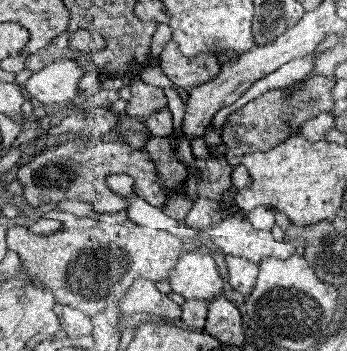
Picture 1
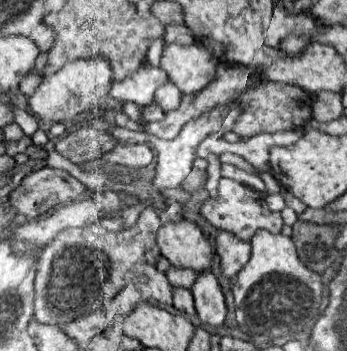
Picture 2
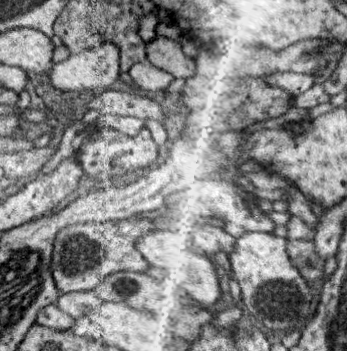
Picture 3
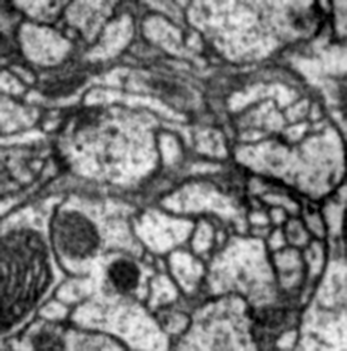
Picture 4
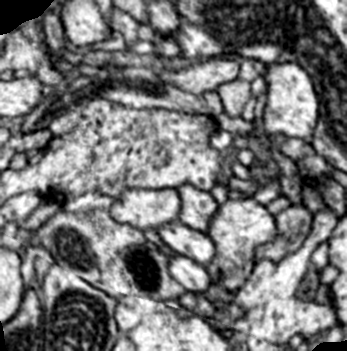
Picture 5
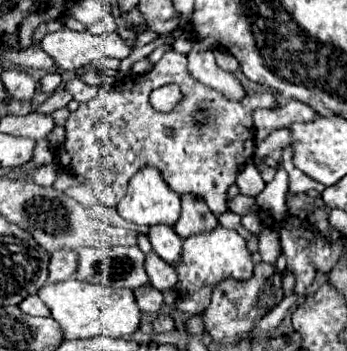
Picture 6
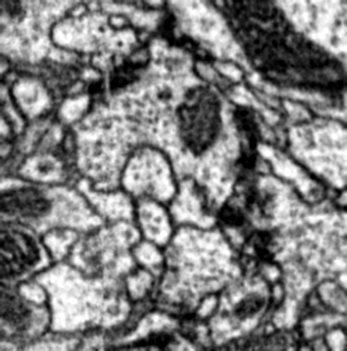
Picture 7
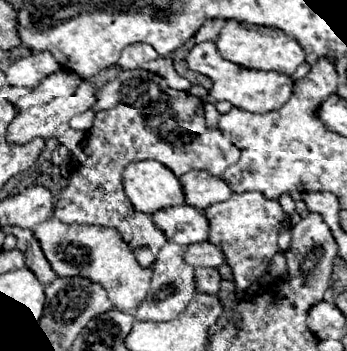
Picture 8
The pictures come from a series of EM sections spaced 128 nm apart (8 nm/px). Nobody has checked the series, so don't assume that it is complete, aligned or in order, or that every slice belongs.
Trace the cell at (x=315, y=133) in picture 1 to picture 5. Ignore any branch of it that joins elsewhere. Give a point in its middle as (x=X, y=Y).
(x=250, y=69)

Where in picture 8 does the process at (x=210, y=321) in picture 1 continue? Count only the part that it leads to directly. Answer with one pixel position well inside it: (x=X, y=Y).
(x=187, y=225)

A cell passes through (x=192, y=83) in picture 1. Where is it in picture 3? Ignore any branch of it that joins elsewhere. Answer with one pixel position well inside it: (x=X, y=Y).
(x=165, y=54)

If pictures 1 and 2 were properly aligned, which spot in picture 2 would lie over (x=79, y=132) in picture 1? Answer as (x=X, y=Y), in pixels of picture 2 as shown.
(x=81, y=152)

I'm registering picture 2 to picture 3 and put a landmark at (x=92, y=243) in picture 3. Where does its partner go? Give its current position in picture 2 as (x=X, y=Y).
(x=88, y=243)

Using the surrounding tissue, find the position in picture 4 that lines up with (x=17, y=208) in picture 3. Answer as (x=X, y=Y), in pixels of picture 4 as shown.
(x=14, y=195)

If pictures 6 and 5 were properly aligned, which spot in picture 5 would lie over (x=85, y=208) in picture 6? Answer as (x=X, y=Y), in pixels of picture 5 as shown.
(x=79, y=220)

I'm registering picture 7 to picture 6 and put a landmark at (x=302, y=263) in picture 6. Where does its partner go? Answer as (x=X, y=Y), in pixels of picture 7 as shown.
(x=300, y=264)

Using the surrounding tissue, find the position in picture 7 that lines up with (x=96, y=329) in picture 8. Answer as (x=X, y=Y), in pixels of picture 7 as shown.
(x=6, y=237)

